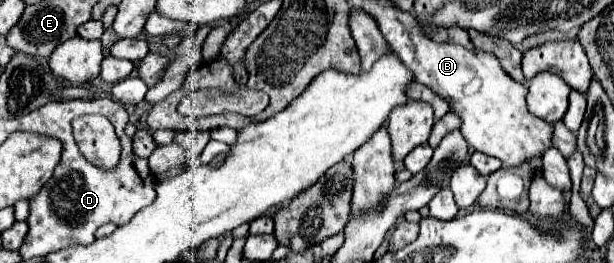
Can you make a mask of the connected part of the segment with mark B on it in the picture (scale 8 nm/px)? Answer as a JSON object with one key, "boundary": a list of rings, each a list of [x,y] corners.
{"boundary":[[[380,24],[380,28],[390,48],[398,52],[402,64],[414,72],[414,80],[434,90],[450,104],[450,110],[460,116],[460,132],[472,150],[502,160],[502,166],[518,166],[532,156],[542,156],[544,150],[550,148],[552,126],[528,112],[524,100],[526,86],[506,76],[496,56],[478,48],[468,50],[452,42],[436,44],[422,32],[422,28],[396,30],[396,26],[390,24]]]}

